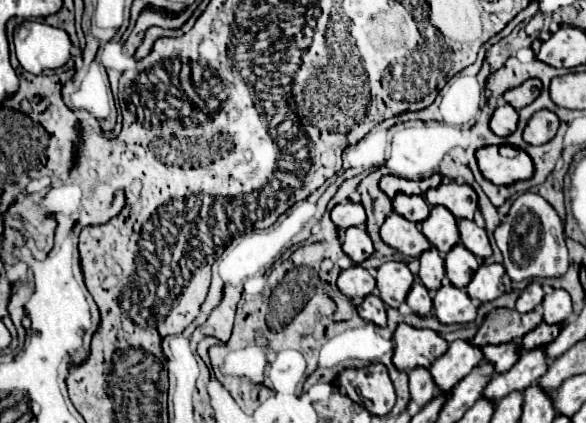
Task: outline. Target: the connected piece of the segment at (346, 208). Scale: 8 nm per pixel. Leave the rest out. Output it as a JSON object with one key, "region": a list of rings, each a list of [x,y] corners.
{"region":[[[346,201],[346,203],[338,203],[330,211],[330,219],[334,221],[334,225],[340,231],[344,231],[348,227],[362,227],[364,221],[366,221],[366,213],[364,213],[364,209],[362,209],[360,203]]]}

